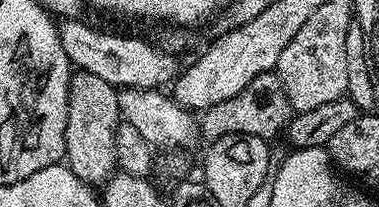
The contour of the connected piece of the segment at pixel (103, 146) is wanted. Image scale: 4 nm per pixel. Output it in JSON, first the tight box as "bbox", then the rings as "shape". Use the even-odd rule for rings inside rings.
{"bbox":[64,69,122,185],"shape":[[[80,69],[74,70],[69,76],[69,104],[67,105],[67,129],[65,130],[64,162],[73,170],[75,177],[90,185],[104,184],[117,167],[117,150],[115,149],[115,133],[118,123],[122,122],[119,109],[118,88],[112,87],[103,77],[95,77]]]}

